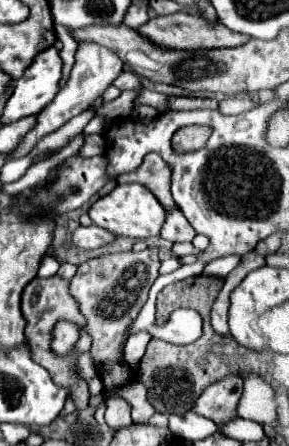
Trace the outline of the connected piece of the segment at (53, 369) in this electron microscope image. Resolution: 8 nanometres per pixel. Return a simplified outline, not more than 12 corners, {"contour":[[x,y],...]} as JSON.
{"contour":[[61,276],[33,278],[23,290],[25,338],[33,360],[71,386],[77,408],[89,402],[73,358],[51,352],[57,320],[85,326]]}

